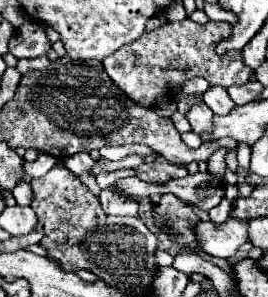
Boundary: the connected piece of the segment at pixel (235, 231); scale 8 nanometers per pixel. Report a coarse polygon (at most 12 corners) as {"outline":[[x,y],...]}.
{"outline":[[247,219],[197,225],[199,247],[233,259],[247,239]]}

